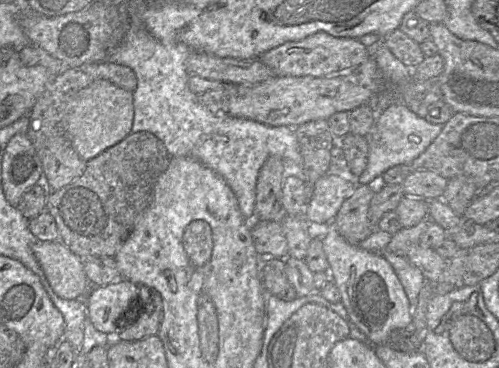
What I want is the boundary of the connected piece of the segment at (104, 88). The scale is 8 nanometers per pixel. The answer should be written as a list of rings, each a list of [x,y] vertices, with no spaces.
[[[100,79],[71,97],[63,111],[62,128],[73,149],[87,162],[129,135],[133,118],[133,92]]]

